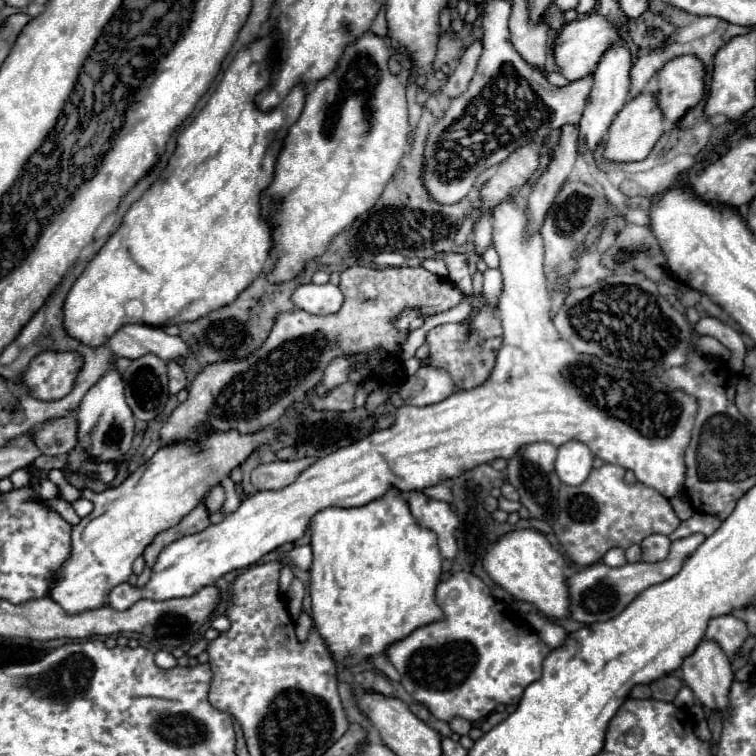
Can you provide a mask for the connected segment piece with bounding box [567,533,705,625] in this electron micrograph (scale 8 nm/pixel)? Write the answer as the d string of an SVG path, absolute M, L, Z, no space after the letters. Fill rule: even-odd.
M697 533L679 541L671 543L671 551L669 557L657 563L627 563L623 567L607 567L605 563L595 563L591 567L585 567L583 571L579 571L577 575L573 575L567 585L569 585L569 595L571 595L571 617L575 621L581 623L595 623L595 621L607 621L615 615L619 615L619 611L623 611L623 607L627 607L627 603L631 603L631 599L635 599L635 595L641 595L647 587L655 585L655 583L663 583L667 579L671 579L673 575L677 575L685 563L685 559L705 541L705 535Z

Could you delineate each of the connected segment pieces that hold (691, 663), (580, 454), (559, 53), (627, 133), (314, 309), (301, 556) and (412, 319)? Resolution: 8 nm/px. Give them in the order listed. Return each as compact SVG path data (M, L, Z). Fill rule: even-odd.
M703 639L703 643L699 643L695 653L683 661L681 671L683 671L683 681L691 687L691 691L695 693L695 697L699 699L701 705L705 705L711 711L719 711L719 713L723 713L723 717L727 717L727 711L731 705L729 691L731 691L731 683L733 683L733 673L731 673L731 661L723 655L721 647L717 643Z
M571 441L559 447L557 461L555 461L555 473L565 485L577 487L585 483L591 469L593 469L593 455L585 443Z
M591 13L583 19L575 19L569 25L563 27L563 31L559 33L559 37L555 39L555 43L551 45L551 55L553 55L553 63L557 67L557 71L567 79L567 81L577 81L589 73L595 71L601 55L605 53L605 49L617 39L617 31L613 29L613 25L597 15Z
M641 93L633 101L629 101L613 119L605 139L603 139L603 159L609 163L629 163L643 161L657 139L663 133L663 115L653 99L653 93Z
M307 283L295 289L293 293L293 303L295 307L313 313L313 315L329 315L337 313L343 305L343 293L337 285L325 283L325 285L315 285Z
M305 545L305 547L295 547L291 553L289 553L289 557L291 557L291 561L297 565L297 567L301 567L301 569L309 569L311 567L311 563L313 563L313 551L311 551L311 547L309 545Z
M407 307L407 309L403 309L403 311L393 319L393 327L395 327L399 333L415 331L415 329L419 329L423 323L425 323L425 317L423 317L423 313L421 313L419 307Z

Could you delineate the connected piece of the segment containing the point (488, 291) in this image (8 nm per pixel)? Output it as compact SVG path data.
M487 269L483 273L485 277L485 283L483 283L483 293L487 295L489 303L495 305L495 297L501 293L501 287L503 287L503 277L501 277L501 271L499 269Z

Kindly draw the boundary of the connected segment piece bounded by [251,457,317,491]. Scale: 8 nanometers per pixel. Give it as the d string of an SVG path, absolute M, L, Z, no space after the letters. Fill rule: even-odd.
M303 457L303 459L295 459L295 461L275 461L275 463L259 465L251 473L251 483L257 491L283 489L283 487L291 485L315 461L317 461L317 457Z

